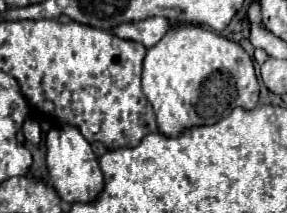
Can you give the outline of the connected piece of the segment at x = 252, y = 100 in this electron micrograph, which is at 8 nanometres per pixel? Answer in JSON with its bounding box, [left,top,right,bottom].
[142,25,258,137]

